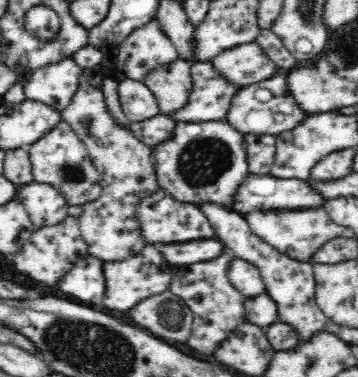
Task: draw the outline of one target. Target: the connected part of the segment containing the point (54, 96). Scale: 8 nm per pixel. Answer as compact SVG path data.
M70 56L33 69L19 81L28 100L39 101L62 111L72 101L84 74L85 69L76 65Z

